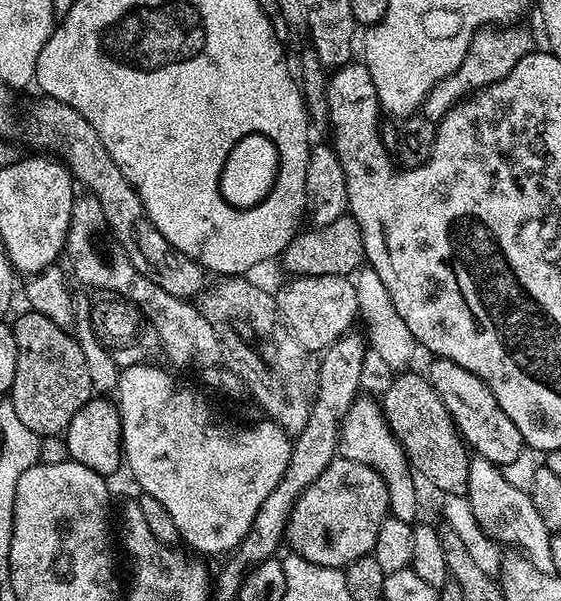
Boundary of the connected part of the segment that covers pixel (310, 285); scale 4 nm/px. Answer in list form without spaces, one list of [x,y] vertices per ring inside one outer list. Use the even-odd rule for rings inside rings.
[[[300,276],[287,279],[287,281],[287,284],[276,292],[278,313],[282,315],[282,321],[286,323],[286,327],[290,329],[296,342],[300,342],[300,346],[304,346],[307,352],[311,354],[325,353],[355,327],[353,326],[354,319],[358,320],[360,313],[353,279],[344,276]]]

